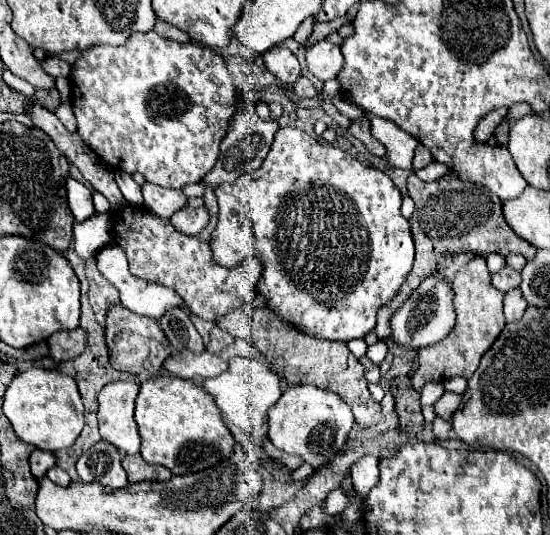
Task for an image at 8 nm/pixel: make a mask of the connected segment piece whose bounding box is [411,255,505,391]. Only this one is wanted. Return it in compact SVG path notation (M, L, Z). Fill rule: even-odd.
M475 255L463 267L463 273L457 273L453 281L455 313L457 313L455 329L443 341L417 351L419 369L411 379L417 391L421 391L421 387L429 381L447 381L455 375L469 379L475 373L475 367L479 367L479 359L487 353L491 343L495 343L495 339L501 335L505 327L503 293L491 285L489 275L491 273L487 269L487 261L483 255Z

